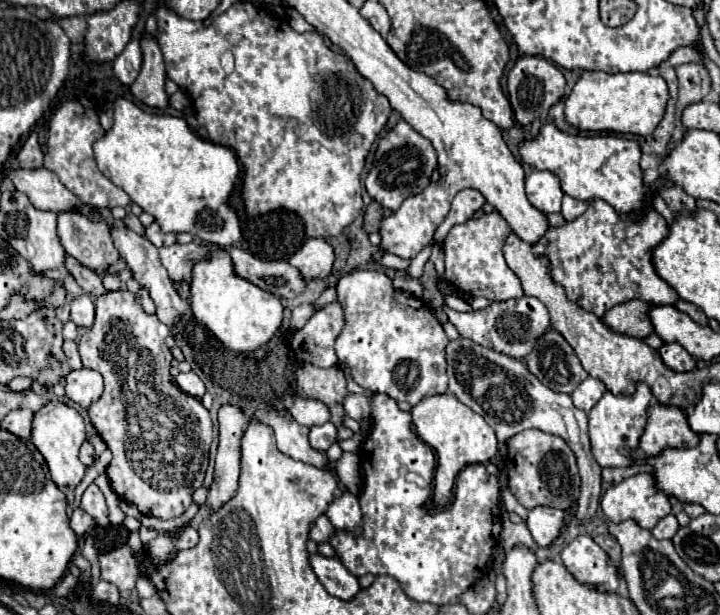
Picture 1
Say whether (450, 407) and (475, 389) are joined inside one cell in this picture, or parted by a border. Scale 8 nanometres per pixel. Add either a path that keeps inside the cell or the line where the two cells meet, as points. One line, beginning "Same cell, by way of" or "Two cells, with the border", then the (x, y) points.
Two cells, with the border (448, 391), (458, 398), (462, 404), (466, 404), (468, 408), (471, 408), (484, 418), (488, 426), (494, 430), (497, 441), (501, 445)

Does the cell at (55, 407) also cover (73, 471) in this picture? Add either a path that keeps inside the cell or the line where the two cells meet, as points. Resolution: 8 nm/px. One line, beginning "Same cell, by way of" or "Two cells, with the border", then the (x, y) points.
Same cell, by way of (66, 439)

